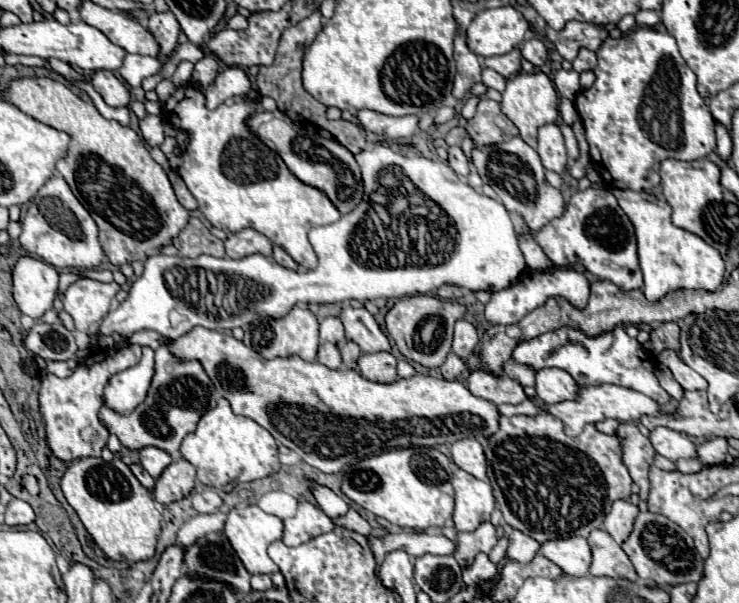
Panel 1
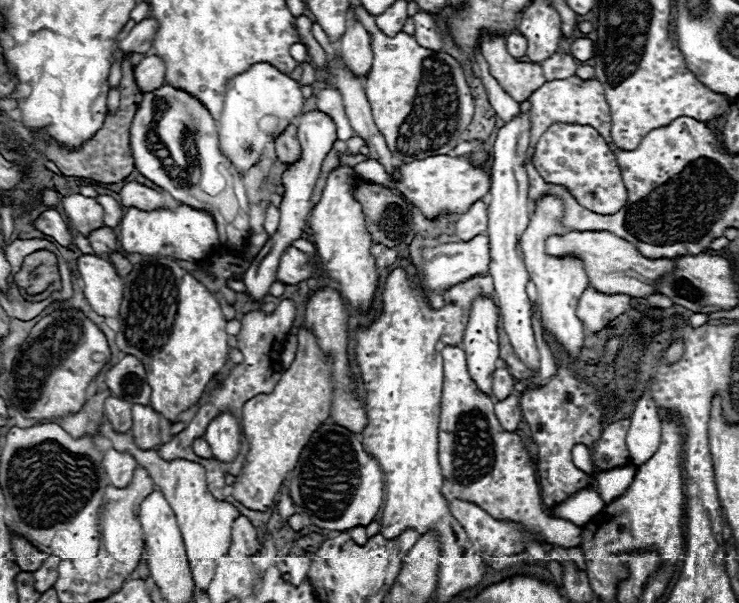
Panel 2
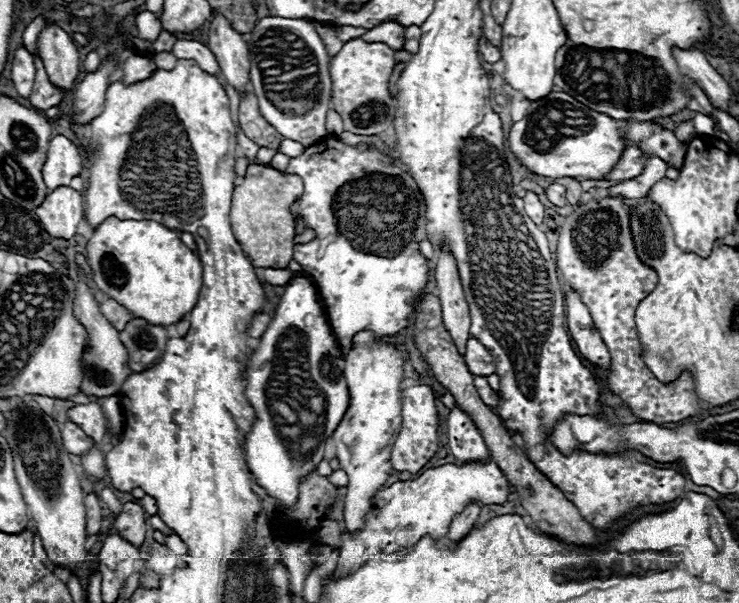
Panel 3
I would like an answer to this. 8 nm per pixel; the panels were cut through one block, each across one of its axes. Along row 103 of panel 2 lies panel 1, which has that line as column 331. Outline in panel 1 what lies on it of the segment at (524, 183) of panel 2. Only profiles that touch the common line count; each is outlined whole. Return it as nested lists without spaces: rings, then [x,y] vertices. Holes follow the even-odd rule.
[[[300,502],[296,516],[284,520],[282,542],[286,546],[298,546],[324,532],[330,532],[332,528],[332,520],[320,508],[312,506],[310,502]]]

